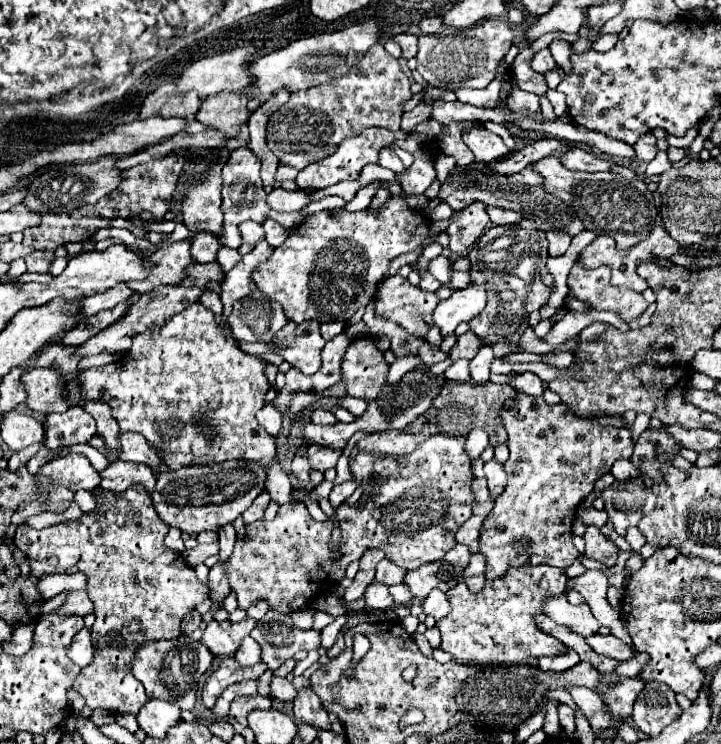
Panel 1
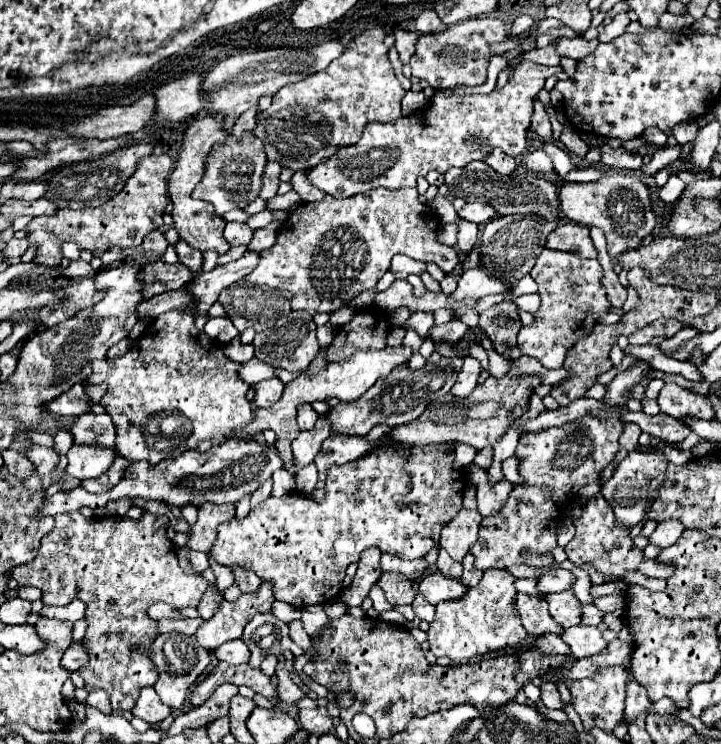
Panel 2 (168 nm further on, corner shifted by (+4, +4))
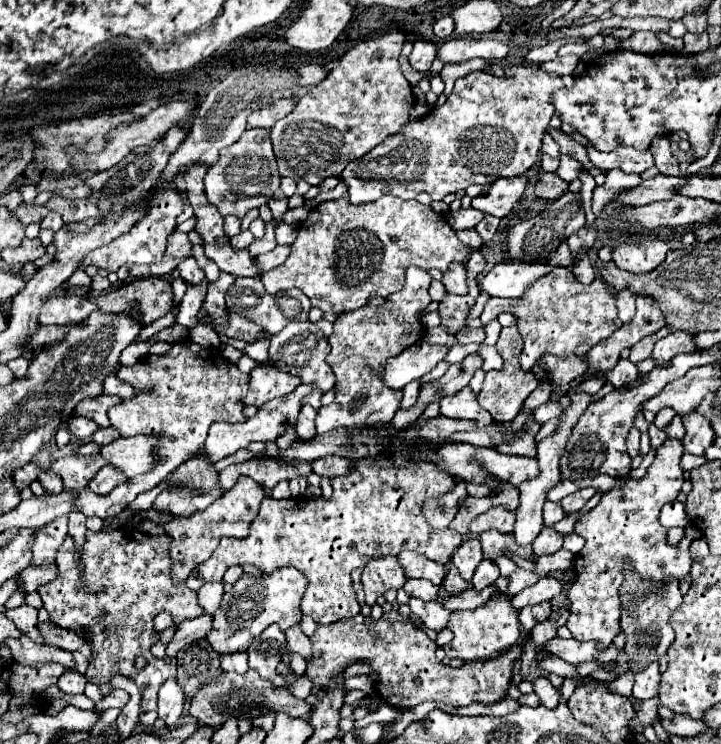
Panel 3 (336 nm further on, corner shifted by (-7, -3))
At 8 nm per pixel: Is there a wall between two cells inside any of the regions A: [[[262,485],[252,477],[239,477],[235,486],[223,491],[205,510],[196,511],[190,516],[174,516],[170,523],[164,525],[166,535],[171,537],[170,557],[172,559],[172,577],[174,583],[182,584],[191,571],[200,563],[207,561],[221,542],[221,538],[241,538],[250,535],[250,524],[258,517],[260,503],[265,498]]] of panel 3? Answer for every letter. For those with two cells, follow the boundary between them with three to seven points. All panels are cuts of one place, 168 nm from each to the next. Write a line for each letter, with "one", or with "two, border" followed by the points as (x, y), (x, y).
A: one

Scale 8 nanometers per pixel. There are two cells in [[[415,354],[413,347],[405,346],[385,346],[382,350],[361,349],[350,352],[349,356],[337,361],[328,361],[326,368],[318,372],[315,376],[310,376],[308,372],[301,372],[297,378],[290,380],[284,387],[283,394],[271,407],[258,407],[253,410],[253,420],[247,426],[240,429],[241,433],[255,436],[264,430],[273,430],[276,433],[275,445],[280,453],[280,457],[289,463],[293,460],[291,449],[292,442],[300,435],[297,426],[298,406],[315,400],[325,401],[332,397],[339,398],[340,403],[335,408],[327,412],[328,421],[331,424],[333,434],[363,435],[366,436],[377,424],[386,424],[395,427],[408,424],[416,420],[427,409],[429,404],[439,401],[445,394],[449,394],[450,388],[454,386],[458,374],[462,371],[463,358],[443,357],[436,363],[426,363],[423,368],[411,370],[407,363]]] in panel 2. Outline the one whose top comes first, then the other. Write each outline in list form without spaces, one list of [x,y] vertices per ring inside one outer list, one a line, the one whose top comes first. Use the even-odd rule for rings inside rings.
[[[385,346],[382,350],[361,349],[350,352],[349,356],[337,361],[328,361],[326,368],[318,372],[315,376],[310,376],[308,372],[301,372],[297,378],[290,380],[284,387],[283,394],[271,407],[258,407],[253,410],[253,420],[247,426],[240,429],[241,433],[255,436],[264,430],[273,430],[276,433],[275,445],[280,453],[280,457],[289,463],[293,460],[291,449],[292,442],[300,435],[297,426],[298,406],[315,400],[325,401],[332,397],[339,398],[340,401],[353,401],[360,398],[367,390],[375,386],[376,381],[383,381],[394,369],[407,364],[415,354],[413,347],[405,346]]]
[[[443,357],[436,363],[426,363],[423,368],[411,370],[407,364],[394,369],[383,381],[376,381],[365,394],[353,401],[340,401],[327,412],[333,434],[366,436],[377,424],[395,427],[416,420],[429,404],[449,394],[458,374],[462,371],[463,358]]]

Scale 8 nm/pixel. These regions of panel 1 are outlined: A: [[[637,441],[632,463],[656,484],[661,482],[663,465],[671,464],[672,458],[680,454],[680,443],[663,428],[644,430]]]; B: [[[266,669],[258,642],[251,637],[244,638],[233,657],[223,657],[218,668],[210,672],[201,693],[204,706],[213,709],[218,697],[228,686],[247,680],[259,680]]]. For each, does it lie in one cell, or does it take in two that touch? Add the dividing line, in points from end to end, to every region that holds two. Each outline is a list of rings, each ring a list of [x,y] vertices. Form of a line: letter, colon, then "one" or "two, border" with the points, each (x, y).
A: one
B: two, border (233, 657), (244, 667), (261, 661)

